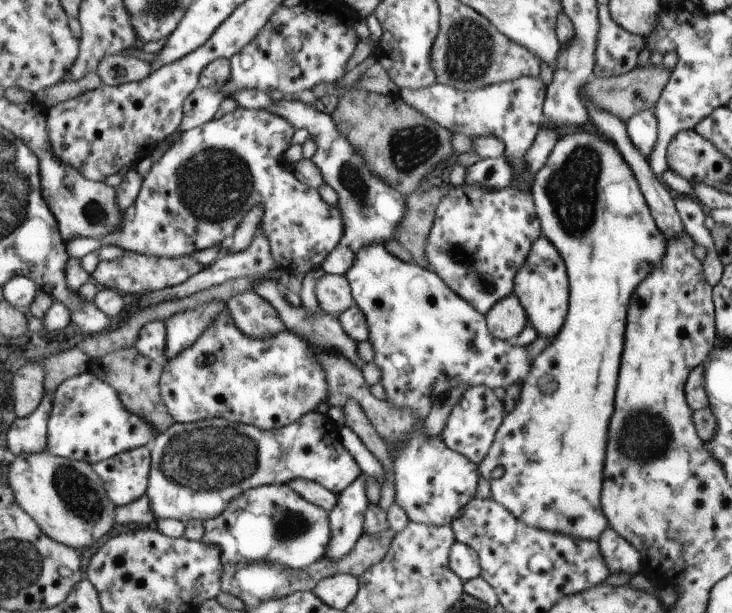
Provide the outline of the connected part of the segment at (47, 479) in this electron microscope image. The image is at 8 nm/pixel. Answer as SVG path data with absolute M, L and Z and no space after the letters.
M49 451L9 458L10 485L16 498L56 542L78 550L93 546L118 524L118 504L108 496L106 482L94 470L94 463L62 458Z

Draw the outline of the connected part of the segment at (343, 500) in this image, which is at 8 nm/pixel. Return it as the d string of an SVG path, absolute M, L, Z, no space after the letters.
M360 475L354 483L351 484L342 494L339 494L339 504L331 512L332 542L328 546L328 552L324 558L330 560L342 560L348 552L352 552L352 548L356 546L356 542L363 535L363 522L367 514L368 506L371 504L366 496L366 480L365 475Z

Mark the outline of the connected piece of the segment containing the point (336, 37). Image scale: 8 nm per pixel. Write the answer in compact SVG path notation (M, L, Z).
M307 2L300 6L283 5L272 16L268 26L260 32L258 38L251 42L240 54L234 56L232 65L232 80L228 82L226 88L220 90L220 86L214 88L198 87L186 102L185 119L183 130L189 131L199 126L208 124L216 118L220 106L224 100L234 97L234 94L241 93L244 90L262 90L271 93L273 90L279 90L284 97L297 97L304 90L312 90L316 85L322 82L339 82L347 73L348 64L354 52L358 49L356 44L358 36L354 32L354 22L356 18L352 18L352 12L328 12L326 4L318 4L318 10L312 8L312 4L308 6Z

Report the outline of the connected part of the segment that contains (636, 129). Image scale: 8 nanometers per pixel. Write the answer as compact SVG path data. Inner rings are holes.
M644 110L632 116L626 125L632 144L635 144L644 158L650 158L657 141L657 120L653 110Z

